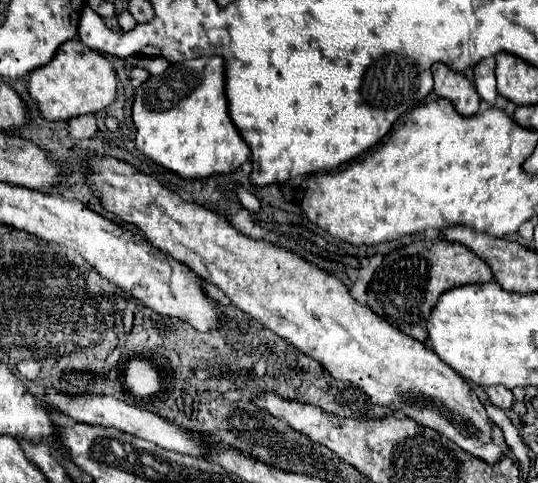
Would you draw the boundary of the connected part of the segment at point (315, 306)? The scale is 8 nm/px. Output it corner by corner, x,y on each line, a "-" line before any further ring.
93,156
89,158
89,168
91,172
87,176
87,184
107,212
119,216
123,222
135,224
155,248
171,254
175,260
189,266
197,276
215,284
231,300
233,306
261,322
265,328
273,330
277,336
285,338
289,344
297,346
303,354
315,358
333,378
359,386
373,404
385,406
401,418
411,418
417,424
441,432
459,448
489,464
507,454
509,448
505,444
503,432
489,420
473,388
465,380
461,380
461,376
457,376
457,372
453,372
453,368
449,368
431,348
425,348
423,342
405,336
403,332
381,320
381,316
377,316
369,306
353,300
341,280
303,260
291,250
239,234
223,216
195,202
183,202
173,190
159,184
155,176
141,174
127,162
121,162
113,156

